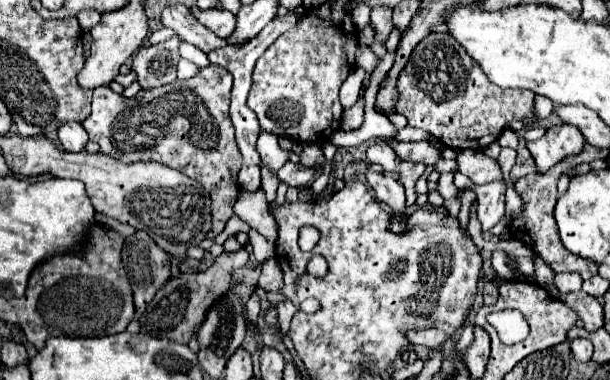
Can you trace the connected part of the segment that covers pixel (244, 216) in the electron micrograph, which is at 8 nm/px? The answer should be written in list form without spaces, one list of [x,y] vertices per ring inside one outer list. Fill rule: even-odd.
[[[241,190],[233,212],[243,222],[247,222],[251,228],[255,228],[259,234],[263,234],[271,244],[275,244],[275,240],[277,240],[277,222],[269,212],[265,192],[257,190],[257,192],[249,194],[249,192]]]

